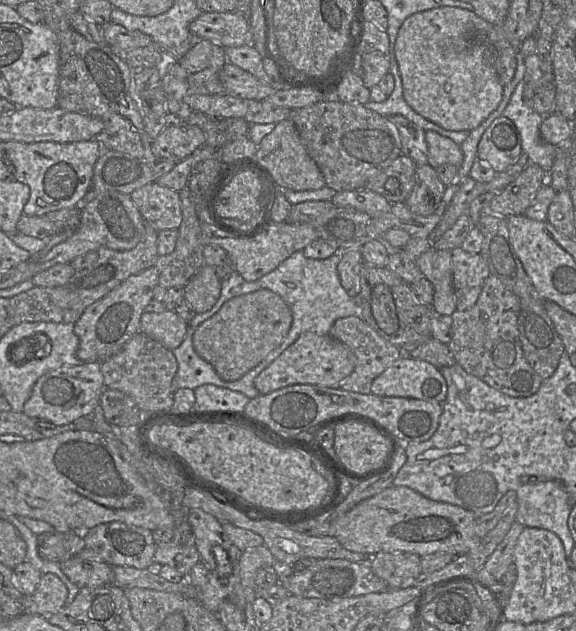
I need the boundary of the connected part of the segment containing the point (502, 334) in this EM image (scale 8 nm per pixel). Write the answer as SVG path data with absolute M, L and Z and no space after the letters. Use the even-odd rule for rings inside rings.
M489 275L475 305L466 311L456 310L452 313L453 336L447 346L456 364L460 365L467 373L509 396L529 397L538 391L544 380L524 357L518 329L519 310L518 297L496 276Z

